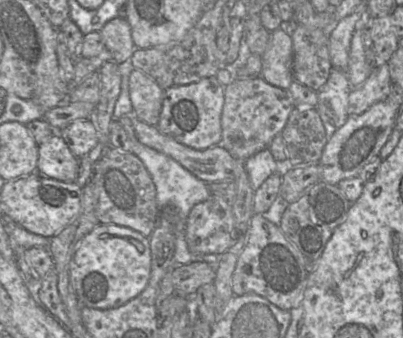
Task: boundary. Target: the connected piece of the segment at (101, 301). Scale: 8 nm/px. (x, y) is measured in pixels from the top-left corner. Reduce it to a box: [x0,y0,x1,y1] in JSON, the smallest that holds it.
[70,224,151,308]

